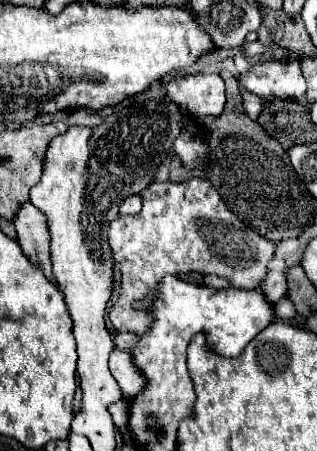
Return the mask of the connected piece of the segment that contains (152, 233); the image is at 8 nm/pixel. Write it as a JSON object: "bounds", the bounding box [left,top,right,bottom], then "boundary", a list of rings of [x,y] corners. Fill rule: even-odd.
{"bounds":[108,179,277,335],"boundary":[[[187,179],[183,183],[151,183],[143,191],[143,209],[139,215],[119,215],[109,222],[108,239],[115,255],[115,261],[121,265],[121,295],[119,301],[109,311],[109,319],[117,331],[131,331],[137,335],[145,335],[151,329],[153,313],[133,311],[137,301],[143,301],[149,293],[157,289],[165,275],[181,275],[189,271],[199,273],[215,273],[227,279],[233,287],[255,289],[267,275],[267,265],[275,257],[277,243],[261,237],[259,233],[251,231],[245,223],[241,223],[223,203],[217,189],[207,179]]]}

